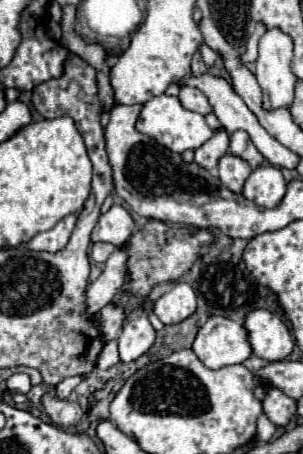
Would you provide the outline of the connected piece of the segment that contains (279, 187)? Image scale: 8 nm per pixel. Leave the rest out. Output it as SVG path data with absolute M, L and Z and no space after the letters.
M259 165L251 171L243 185L243 197L251 199L261 207L275 207L287 189L287 181L283 173L275 165Z

